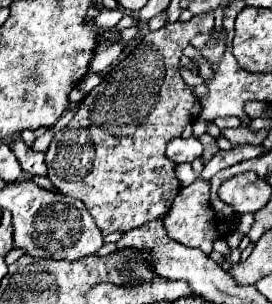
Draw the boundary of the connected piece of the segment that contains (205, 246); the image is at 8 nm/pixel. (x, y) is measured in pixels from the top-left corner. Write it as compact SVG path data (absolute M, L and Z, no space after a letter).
M197 178L191 186L185 186L179 190L177 198L173 201L173 206L164 218L164 226L169 238L181 242L183 246L199 248L207 256L213 252L213 242L219 238L225 238L229 232L233 232L233 224L235 224L233 214L225 216L211 208L209 190L211 190L211 184L203 182L203 178Z

